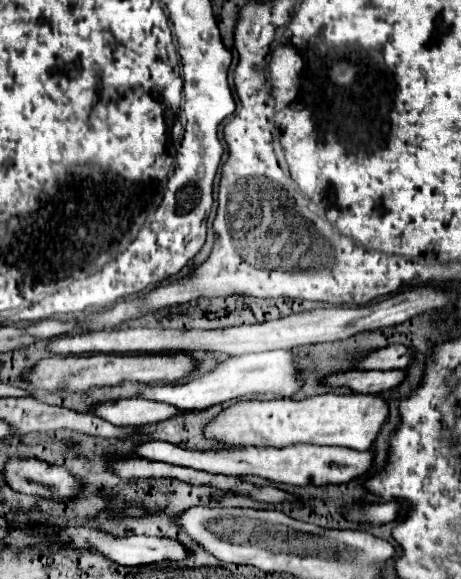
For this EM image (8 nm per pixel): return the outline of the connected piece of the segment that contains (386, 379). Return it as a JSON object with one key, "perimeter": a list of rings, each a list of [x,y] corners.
{"perimeter":[[[352,370],[352,372],[328,376],[326,384],[348,386],[348,388],[352,388],[352,392],[360,392],[360,394],[378,394],[378,392],[386,392],[386,390],[400,386],[404,382],[404,378],[406,378],[404,370],[388,370],[388,372]]]}

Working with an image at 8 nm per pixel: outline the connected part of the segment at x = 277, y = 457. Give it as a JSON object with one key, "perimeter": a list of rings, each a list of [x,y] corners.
{"perimeter":[[[148,442],[138,444],[136,454],[148,460],[160,460],[168,464],[180,464],[196,470],[206,470],[212,474],[230,474],[230,476],[262,476],[276,484],[294,484],[294,486],[326,486],[326,484],[344,484],[354,478],[370,472],[374,464],[374,452],[356,452],[352,448],[332,448],[332,446],[314,446],[314,444],[294,444],[288,448],[240,448],[240,450],[218,450],[218,452],[192,452],[182,450],[170,442]]]}

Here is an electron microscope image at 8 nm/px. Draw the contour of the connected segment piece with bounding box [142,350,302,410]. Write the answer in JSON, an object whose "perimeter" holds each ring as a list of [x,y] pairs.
{"perimeter":[[[270,350],[270,352],[260,352],[260,354],[244,354],[244,356],[228,358],[214,372],[194,376],[186,384],[164,384],[164,386],[154,386],[154,388],[148,386],[142,396],[148,400],[174,404],[176,408],[182,408],[182,410],[206,410],[212,404],[222,404],[226,400],[242,398],[248,394],[274,392],[284,398],[290,398],[300,388],[302,388],[300,366],[294,364],[294,354],[290,350]]]}

